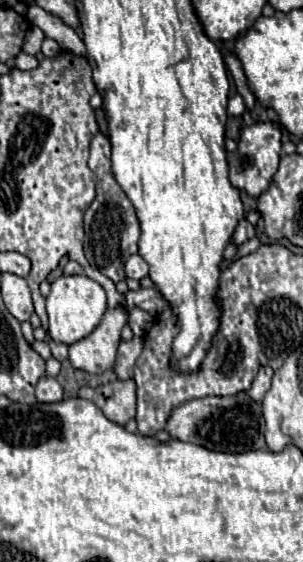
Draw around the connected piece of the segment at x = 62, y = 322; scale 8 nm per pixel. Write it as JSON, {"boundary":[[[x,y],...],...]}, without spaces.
{"boundary":[[[59,276],[51,284],[51,292],[47,296],[47,314],[49,314],[49,338],[61,344],[71,346],[73,342],[89,336],[95,326],[101,322],[107,310],[107,298],[101,284],[89,280],[87,276]]]}

